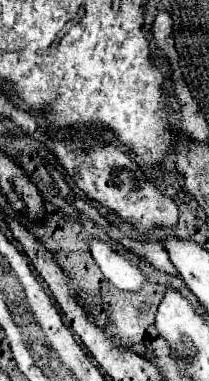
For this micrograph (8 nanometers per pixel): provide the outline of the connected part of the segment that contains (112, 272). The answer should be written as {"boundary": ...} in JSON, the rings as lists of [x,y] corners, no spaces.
{"boundary":[[[89,239],[89,245],[91,245],[93,259],[101,267],[103,275],[107,277],[107,281],[111,281],[115,287],[125,289],[125,291],[141,289],[145,277],[131,261],[127,261],[121,253],[113,251],[101,239]]]}

